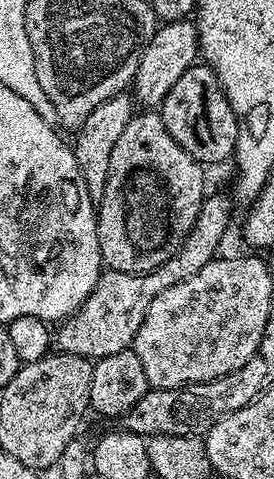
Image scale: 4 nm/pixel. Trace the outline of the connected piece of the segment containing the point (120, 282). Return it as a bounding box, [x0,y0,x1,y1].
[56,193,234,360]

